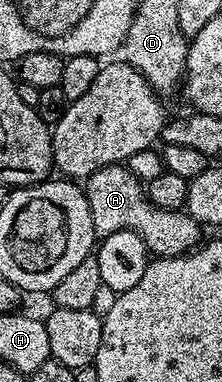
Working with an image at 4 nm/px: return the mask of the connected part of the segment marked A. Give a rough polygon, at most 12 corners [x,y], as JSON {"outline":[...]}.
{"outline":[[125,163],[85,177],[99,237],[130,229],[158,258],[203,243],[185,211],[156,207]]}

